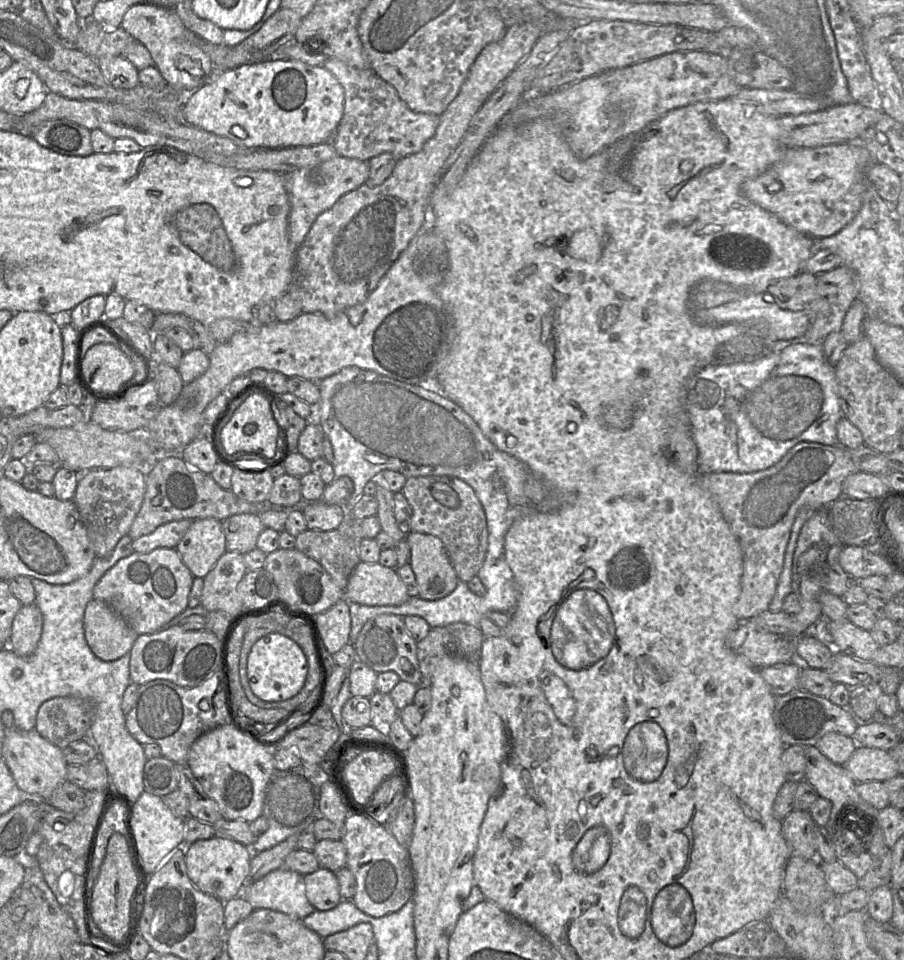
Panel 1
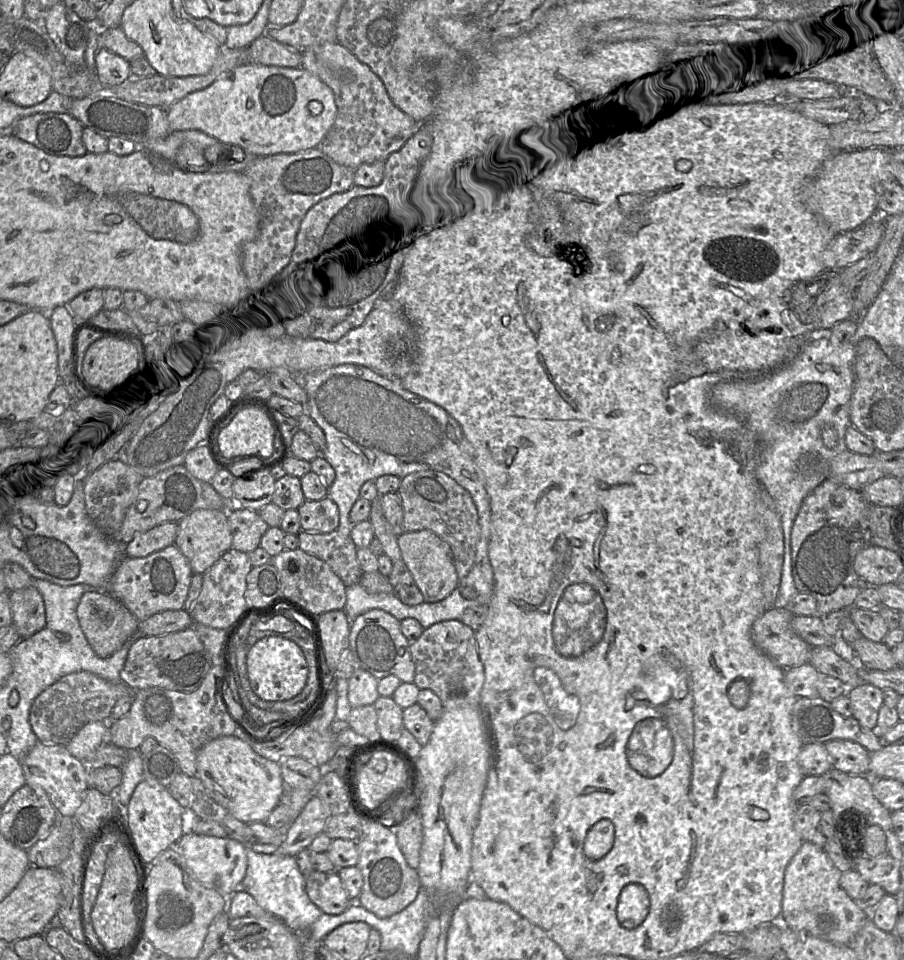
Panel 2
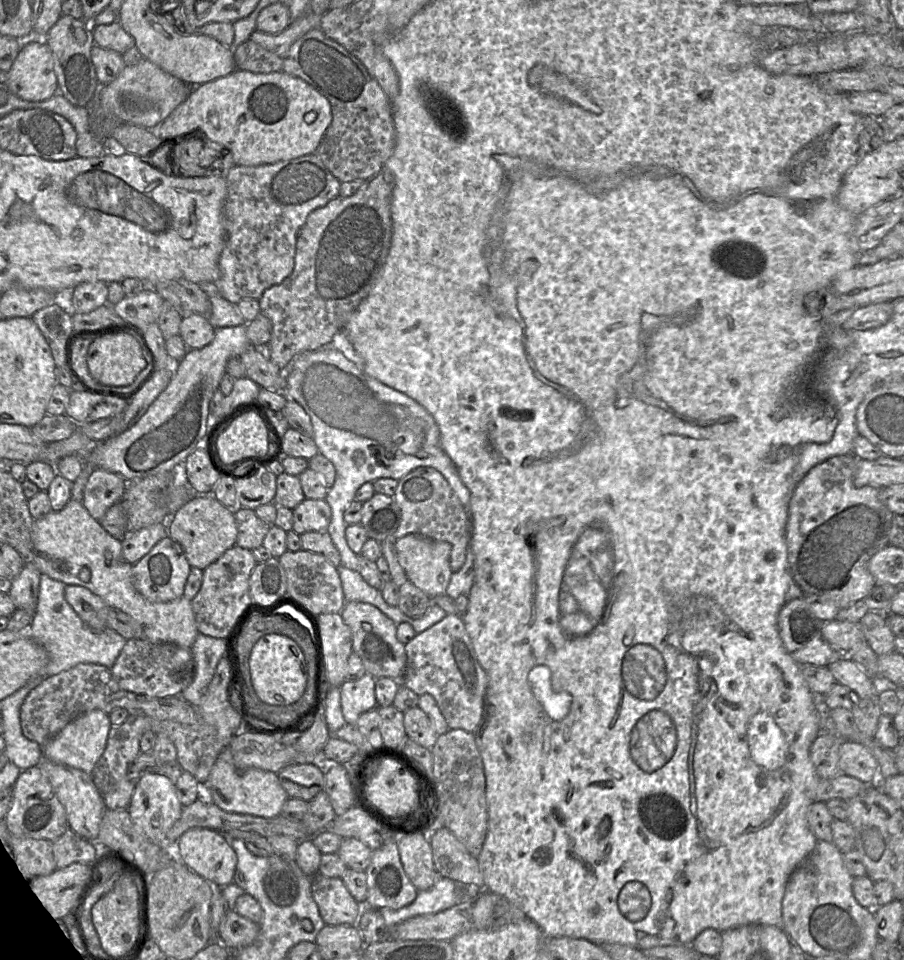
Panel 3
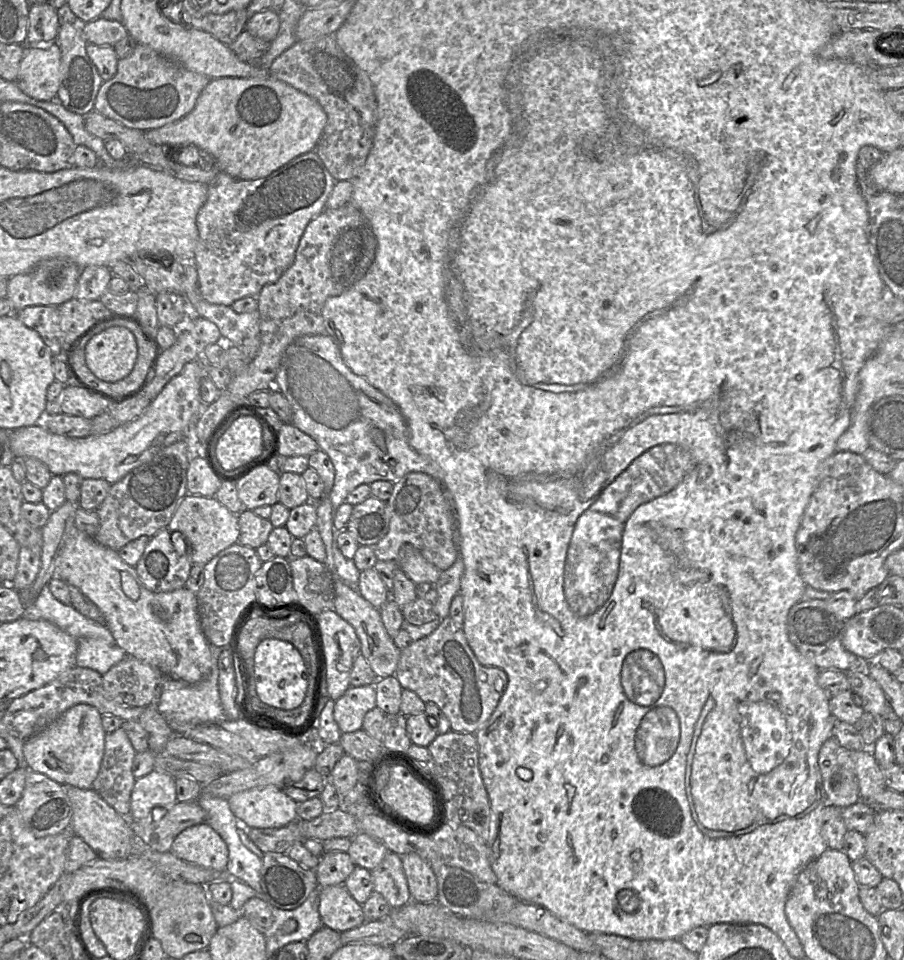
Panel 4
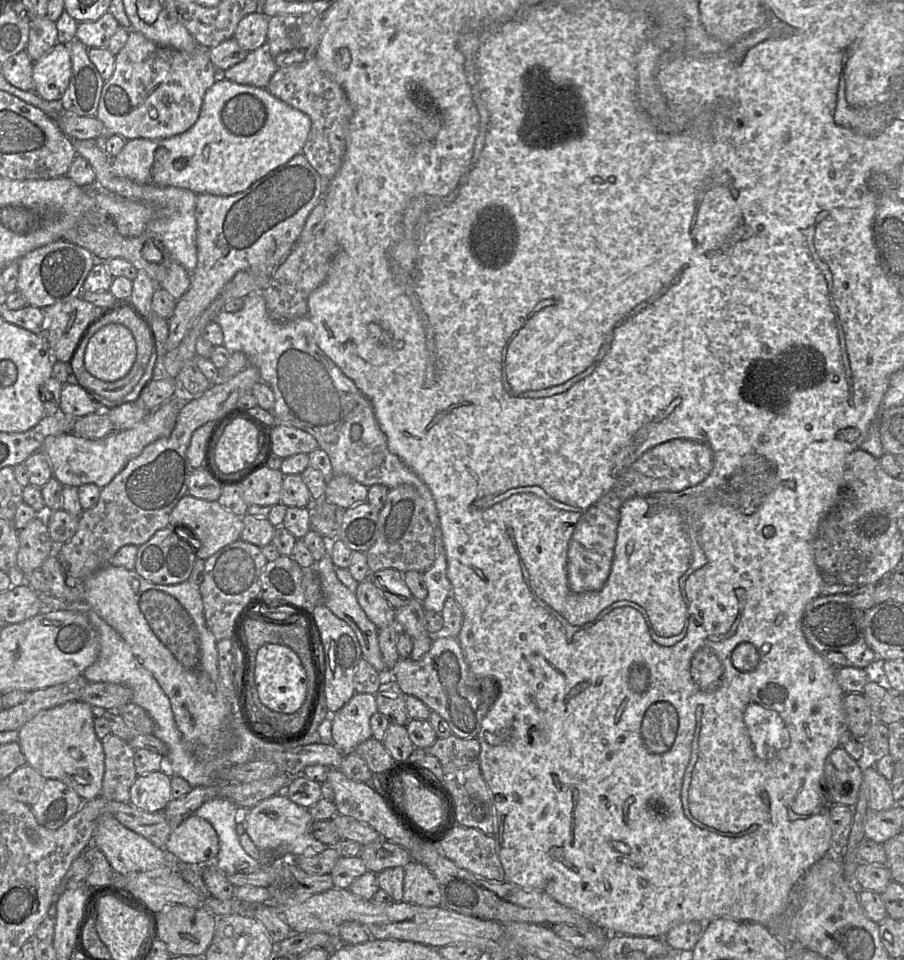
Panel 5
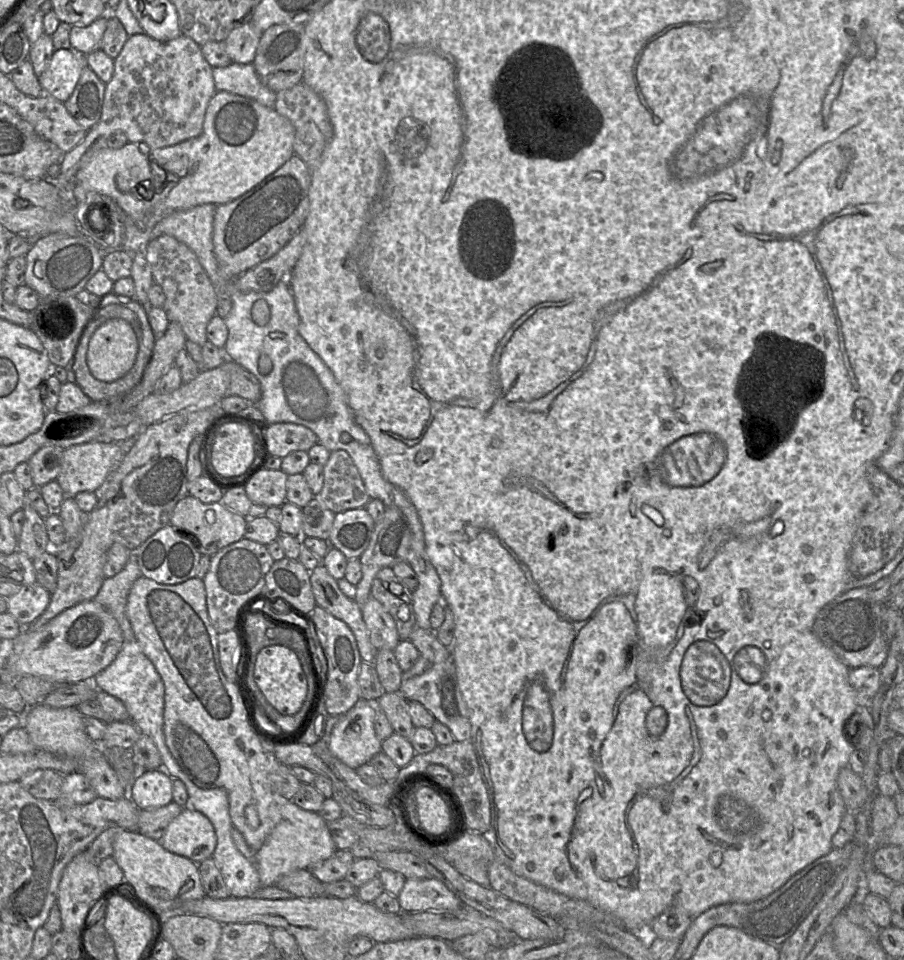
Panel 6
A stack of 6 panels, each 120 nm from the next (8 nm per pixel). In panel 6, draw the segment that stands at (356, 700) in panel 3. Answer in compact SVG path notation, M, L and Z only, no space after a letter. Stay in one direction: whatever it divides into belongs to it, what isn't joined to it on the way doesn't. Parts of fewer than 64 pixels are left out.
M360 699L338 722L327 736L329 751L352 769L370 762L382 751L375 733L374 721L379 711L374 704Z

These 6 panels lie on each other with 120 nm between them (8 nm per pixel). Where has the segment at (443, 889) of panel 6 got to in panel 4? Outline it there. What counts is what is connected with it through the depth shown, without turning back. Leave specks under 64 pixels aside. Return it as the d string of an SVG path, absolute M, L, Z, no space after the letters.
M416 853L399 855L407 880L411 901L428 903L437 900L436 876L430 865Z

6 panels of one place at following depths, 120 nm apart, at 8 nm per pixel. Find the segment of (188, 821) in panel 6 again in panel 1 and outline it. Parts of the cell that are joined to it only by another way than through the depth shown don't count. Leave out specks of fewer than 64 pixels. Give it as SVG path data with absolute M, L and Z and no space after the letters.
M214 836L209 839L197 840L186 845L185 864L188 877L193 885L208 895L222 902L241 895L248 883L250 871L251 849L234 840Z

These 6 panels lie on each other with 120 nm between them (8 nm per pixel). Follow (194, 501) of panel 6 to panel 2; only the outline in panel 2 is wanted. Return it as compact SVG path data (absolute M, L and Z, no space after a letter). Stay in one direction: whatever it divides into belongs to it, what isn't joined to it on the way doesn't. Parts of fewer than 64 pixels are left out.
M224 509L193 511L178 522L178 533L174 544L186 557L192 572L203 574L232 547L228 511Z

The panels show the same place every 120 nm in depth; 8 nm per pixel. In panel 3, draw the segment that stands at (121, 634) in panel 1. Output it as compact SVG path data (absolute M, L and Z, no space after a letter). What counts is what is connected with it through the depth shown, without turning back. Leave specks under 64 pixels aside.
M66 585L64 597L80 619L94 631L107 628L110 607L83 586Z

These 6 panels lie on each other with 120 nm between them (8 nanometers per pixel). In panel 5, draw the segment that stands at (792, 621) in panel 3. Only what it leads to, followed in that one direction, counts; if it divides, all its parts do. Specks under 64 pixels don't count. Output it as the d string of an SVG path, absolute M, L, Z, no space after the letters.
M849 594L822 595L806 605L801 628L811 648L834 667L865 669L877 656L865 640L864 614L854 606Z

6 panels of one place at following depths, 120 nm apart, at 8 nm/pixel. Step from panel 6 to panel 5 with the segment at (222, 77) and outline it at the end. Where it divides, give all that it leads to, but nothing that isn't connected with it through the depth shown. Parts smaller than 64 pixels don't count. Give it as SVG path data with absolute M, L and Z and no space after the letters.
M265 43L249 52L243 61L220 72L220 76L237 84L267 88L277 68L275 58Z

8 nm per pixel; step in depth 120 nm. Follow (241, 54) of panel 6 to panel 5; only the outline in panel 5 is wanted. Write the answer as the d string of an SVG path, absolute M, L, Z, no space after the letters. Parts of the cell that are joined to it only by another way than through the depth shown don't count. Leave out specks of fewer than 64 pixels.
M261 11L248 14L237 25L233 38L243 49L252 52L266 43L269 20Z

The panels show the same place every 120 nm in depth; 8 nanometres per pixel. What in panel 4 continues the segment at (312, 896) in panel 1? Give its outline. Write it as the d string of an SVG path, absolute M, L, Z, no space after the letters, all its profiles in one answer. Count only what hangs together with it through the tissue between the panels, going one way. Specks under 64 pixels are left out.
M320 887L318 912L323 926L340 933L359 927L365 922L362 905L344 887Z

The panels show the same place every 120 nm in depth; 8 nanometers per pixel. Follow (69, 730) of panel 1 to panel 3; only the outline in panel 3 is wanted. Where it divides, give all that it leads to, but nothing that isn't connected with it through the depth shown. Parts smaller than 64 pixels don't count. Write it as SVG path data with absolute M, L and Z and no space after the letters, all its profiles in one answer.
M78 664L44 678L30 691L20 708L21 729L26 738L43 746L80 715L92 710L110 714L116 708L127 710L131 716L145 715L157 720L171 720L186 725L198 722L197 708L180 695L164 698L139 696L121 689L113 678L111 669L98 664Z

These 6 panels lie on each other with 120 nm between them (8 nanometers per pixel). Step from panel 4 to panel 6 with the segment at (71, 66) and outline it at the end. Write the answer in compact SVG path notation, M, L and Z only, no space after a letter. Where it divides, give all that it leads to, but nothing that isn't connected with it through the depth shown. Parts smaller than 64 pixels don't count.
M88 65L82 67L76 87L64 105L75 121L90 130L100 119L105 84Z

